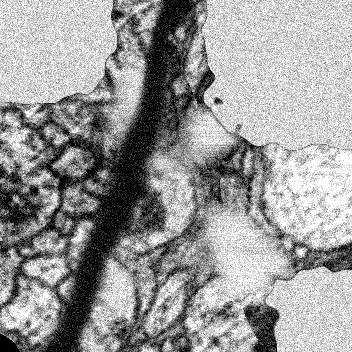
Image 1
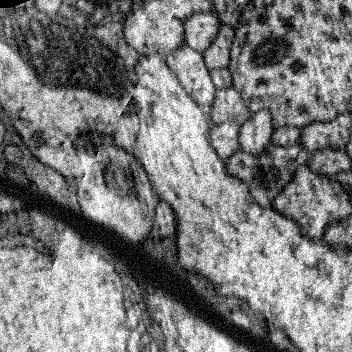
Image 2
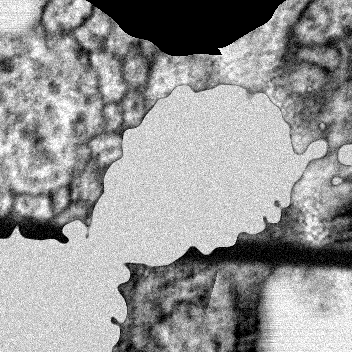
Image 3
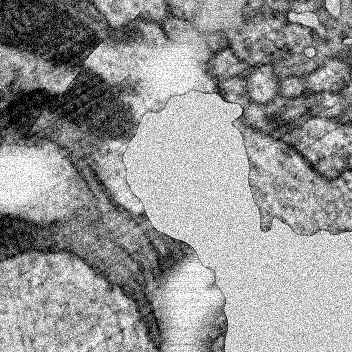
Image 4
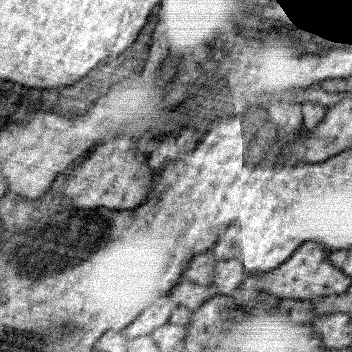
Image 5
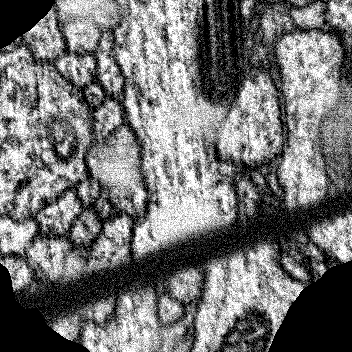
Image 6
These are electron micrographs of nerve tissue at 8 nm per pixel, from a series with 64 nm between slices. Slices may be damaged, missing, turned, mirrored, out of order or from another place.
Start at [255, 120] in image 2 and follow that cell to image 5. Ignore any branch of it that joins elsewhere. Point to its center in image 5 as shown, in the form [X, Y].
[228, 275]

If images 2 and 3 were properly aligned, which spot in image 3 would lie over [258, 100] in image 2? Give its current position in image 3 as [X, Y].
[80, 150]

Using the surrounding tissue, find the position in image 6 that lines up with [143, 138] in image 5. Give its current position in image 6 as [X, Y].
[266, 183]

